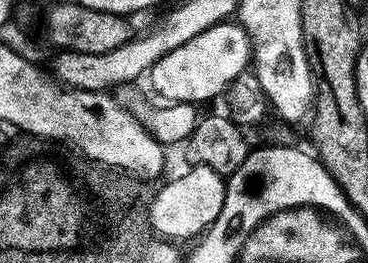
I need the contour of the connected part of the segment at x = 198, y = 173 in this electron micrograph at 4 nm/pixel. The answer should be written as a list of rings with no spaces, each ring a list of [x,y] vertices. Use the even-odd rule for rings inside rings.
[[[195,164],[184,179],[165,182],[148,205],[148,225],[162,237],[194,237],[206,232],[220,215],[226,198],[224,177],[206,165]]]

